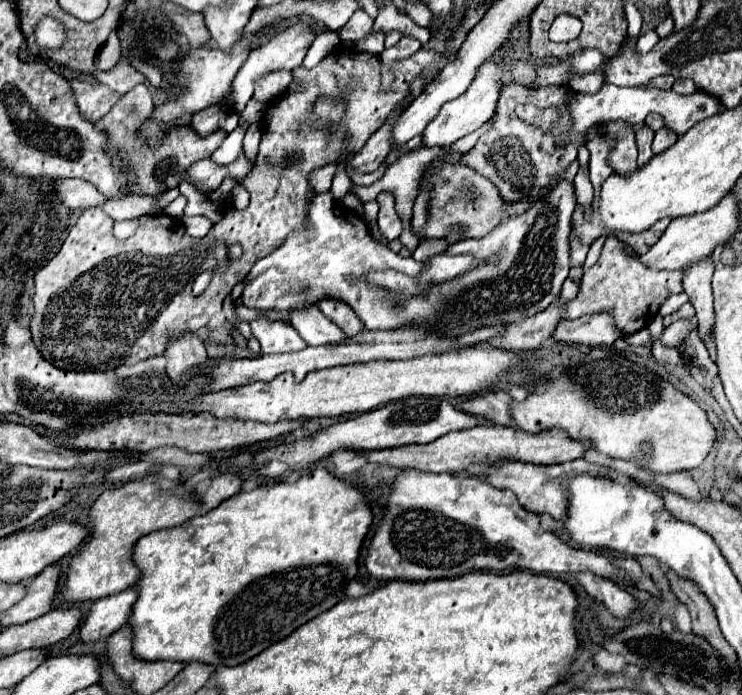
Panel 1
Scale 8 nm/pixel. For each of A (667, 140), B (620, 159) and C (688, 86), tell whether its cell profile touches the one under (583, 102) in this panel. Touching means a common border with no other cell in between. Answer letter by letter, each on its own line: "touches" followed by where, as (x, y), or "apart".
A: touches (671, 131)
B: touches (618, 120)
C: touches (683, 94)

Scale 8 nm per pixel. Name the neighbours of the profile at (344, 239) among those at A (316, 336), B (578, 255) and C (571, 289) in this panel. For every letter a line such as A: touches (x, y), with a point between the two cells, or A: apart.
A: touches (305, 307)
B: touches (569, 250)
C: touches (561, 287)

